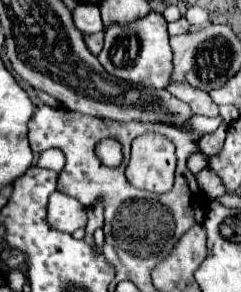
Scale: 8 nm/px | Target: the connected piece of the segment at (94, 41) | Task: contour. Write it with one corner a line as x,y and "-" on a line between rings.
92,33
92,35
86,35
84,37
84,41
86,41
86,45
88,45
88,49
94,53
94,55
98,55
100,51
102,51
102,41
104,41
104,33

